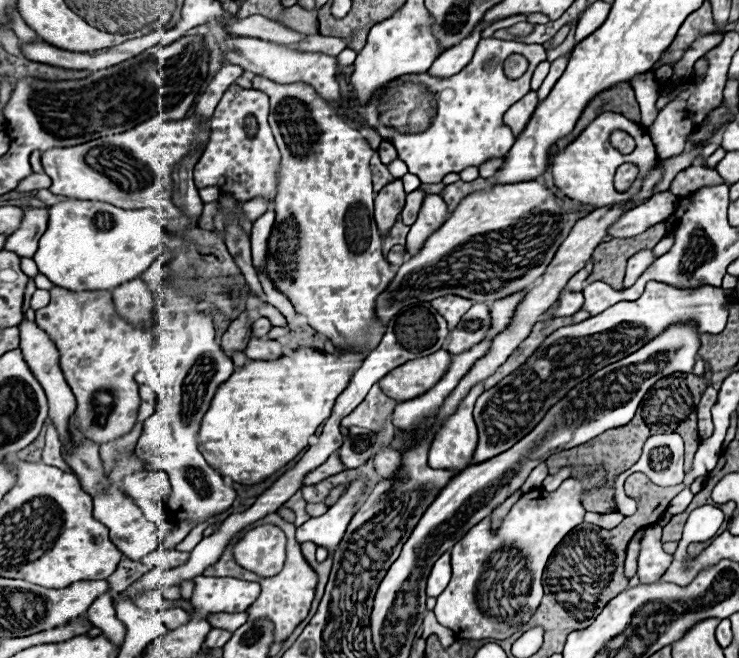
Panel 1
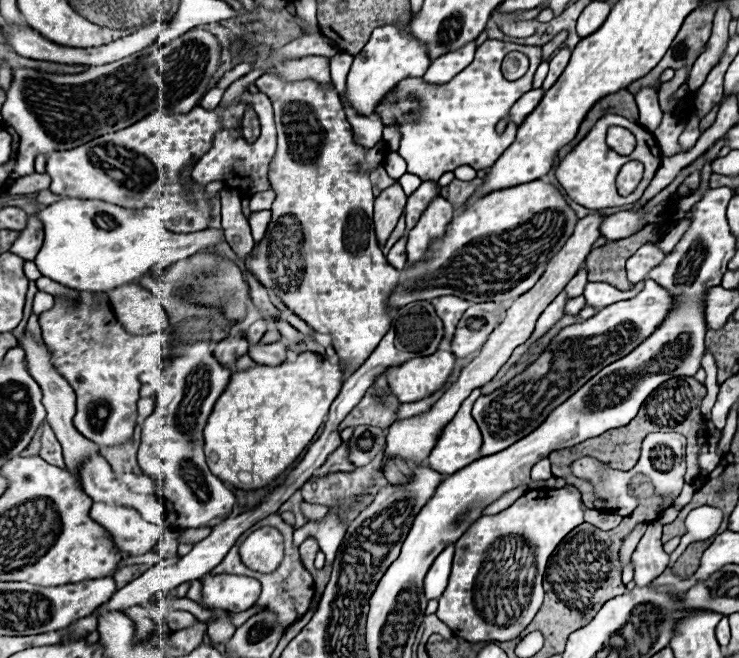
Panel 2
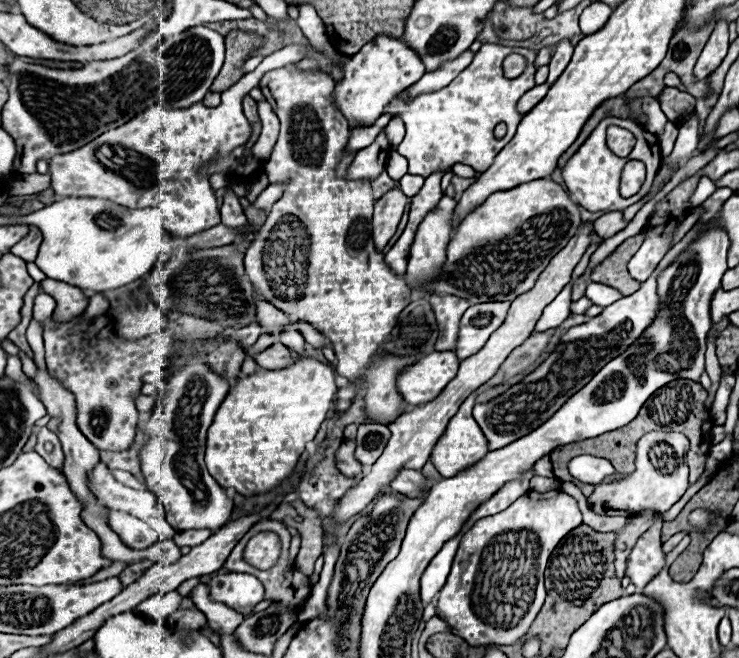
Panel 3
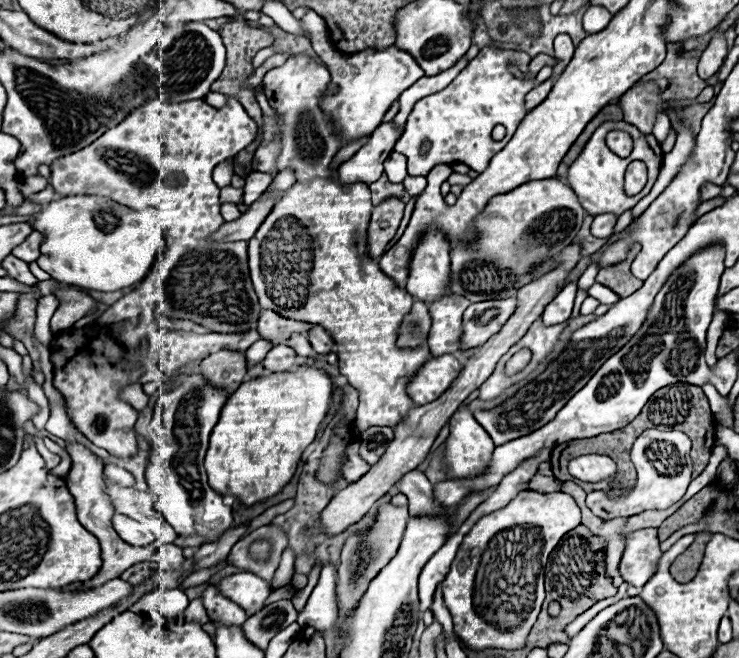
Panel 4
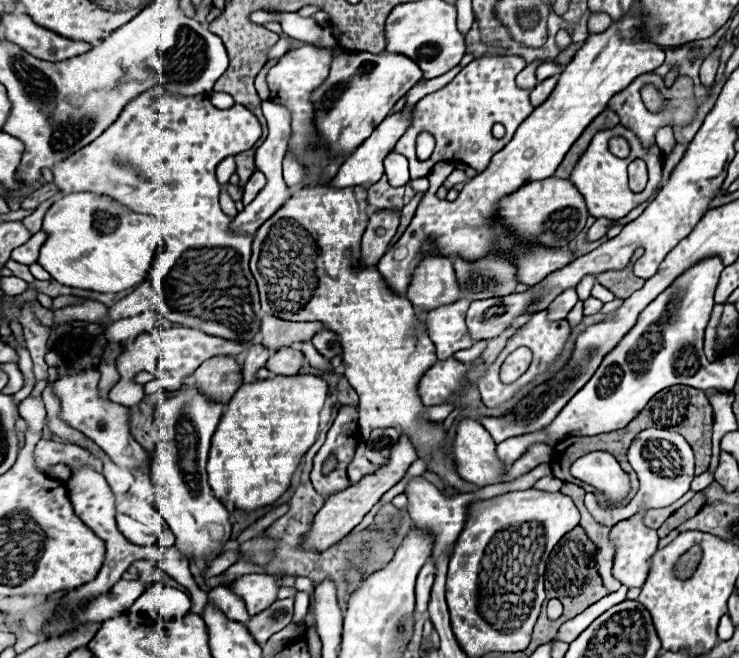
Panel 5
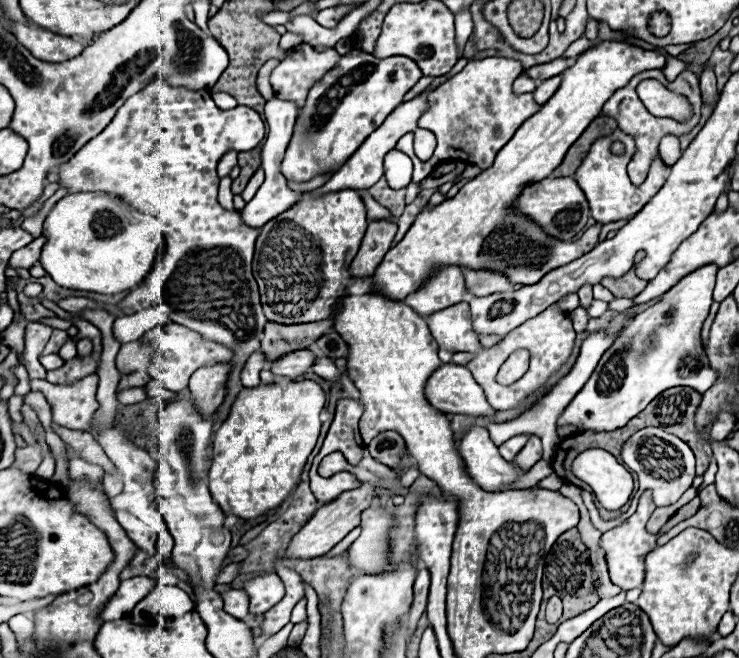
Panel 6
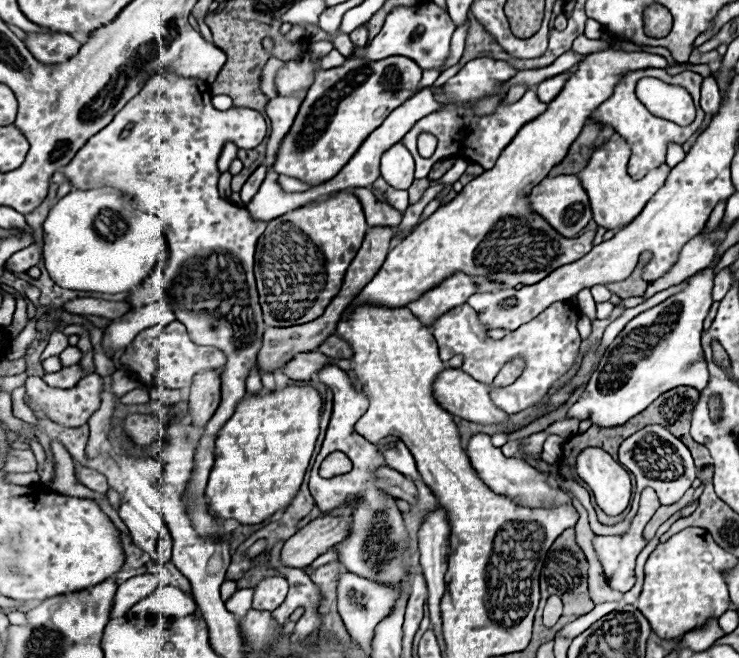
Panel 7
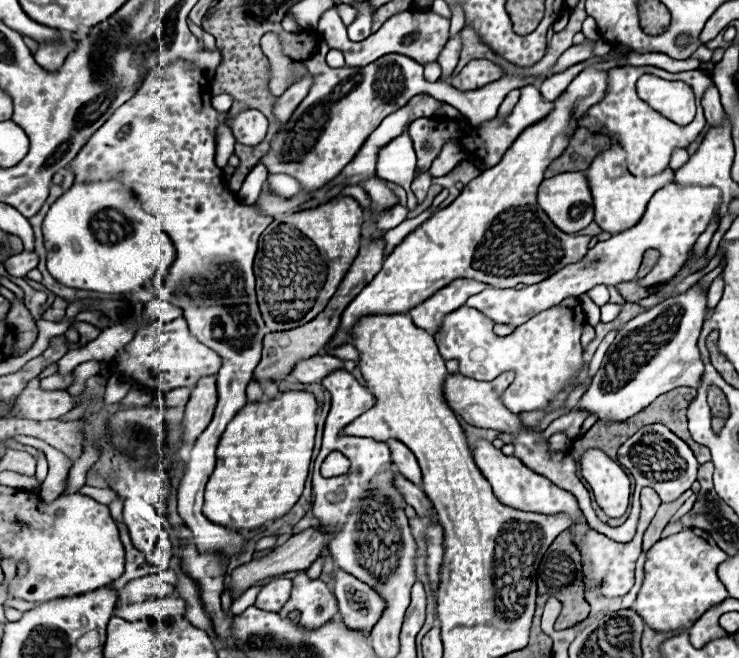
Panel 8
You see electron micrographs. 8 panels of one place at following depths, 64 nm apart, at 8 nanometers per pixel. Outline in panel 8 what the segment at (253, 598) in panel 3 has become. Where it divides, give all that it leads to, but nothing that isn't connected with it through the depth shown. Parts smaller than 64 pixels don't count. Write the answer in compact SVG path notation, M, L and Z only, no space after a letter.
M272 578L262 592L258 594L256 608L268 610L268 612L280 612L282 606L288 602L292 592L292 580L288 578Z

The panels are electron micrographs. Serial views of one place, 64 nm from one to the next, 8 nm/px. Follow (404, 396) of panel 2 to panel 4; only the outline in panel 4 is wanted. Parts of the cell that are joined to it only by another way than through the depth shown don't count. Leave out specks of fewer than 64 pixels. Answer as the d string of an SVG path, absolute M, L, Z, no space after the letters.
M452 354L448 356L434 356L430 358L420 372L410 380L408 394L418 406L430 404L438 400L458 378L462 370L462 362L456 360Z

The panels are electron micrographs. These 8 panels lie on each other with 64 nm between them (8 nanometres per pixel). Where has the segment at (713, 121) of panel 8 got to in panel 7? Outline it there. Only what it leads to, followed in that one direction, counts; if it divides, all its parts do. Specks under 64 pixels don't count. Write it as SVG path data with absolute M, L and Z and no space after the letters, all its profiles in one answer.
M706 76L704 84L702 84L702 98L700 98L702 110L710 116L716 116L718 110L720 110L720 102L722 102L722 96L718 92L716 80L712 76Z

